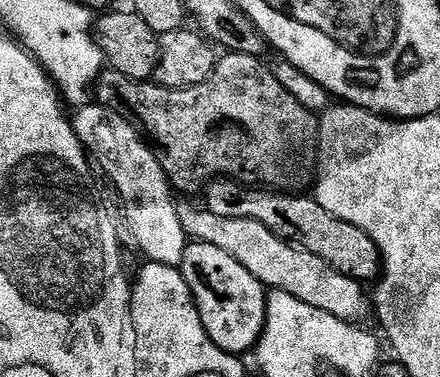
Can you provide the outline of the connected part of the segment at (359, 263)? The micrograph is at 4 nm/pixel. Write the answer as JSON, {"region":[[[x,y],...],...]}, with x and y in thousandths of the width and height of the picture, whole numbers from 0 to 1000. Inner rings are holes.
{"region":[[[495,472],[477,477],[466,491],[461,549],[468,562],[498,568],[498,578],[566,578],[580,589],[593,589],[598,599],[607,599],[607,610],[616,610],[616,621],[643,631],[655,647],[670,647],[677,658],[734,684],[734,695],[743,695],[761,716],[770,716],[770,727],[793,732],[814,748],[855,745],[864,735],[868,714],[861,653],[852,653],[852,642],[843,642],[843,631],[834,631],[834,621],[825,621],[825,610],[743,568],[743,557],[734,557],[734,546],[725,546],[725,536],[709,517],[693,517],[702,515],[650,515],[636,504],[595,504],[584,493],[559,493],[545,477]]]}

